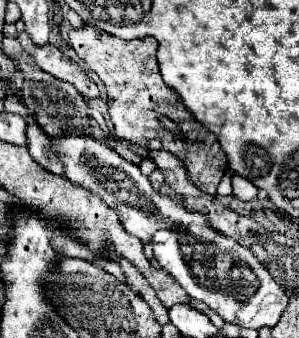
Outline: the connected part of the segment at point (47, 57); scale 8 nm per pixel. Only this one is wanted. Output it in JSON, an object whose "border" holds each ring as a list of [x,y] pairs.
{"border":[[[23,31],[17,35],[17,41],[21,43],[21,47],[35,59],[35,63],[49,75],[61,79],[61,81],[69,81],[73,83],[81,93],[83,97],[87,99],[93,99],[93,97],[99,97],[99,89],[97,85],[89,79],[89,75],[73,61],[69,61],[69,57],[65,57],[57,47],[53,45],[35,45],[31,41],[31,37]]]}

